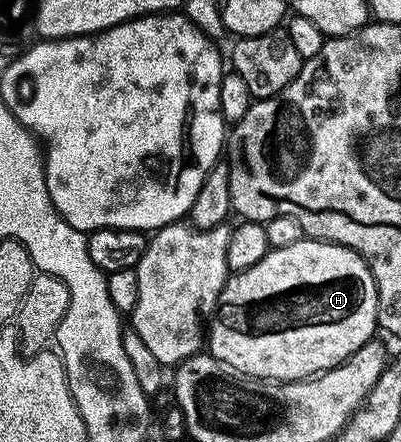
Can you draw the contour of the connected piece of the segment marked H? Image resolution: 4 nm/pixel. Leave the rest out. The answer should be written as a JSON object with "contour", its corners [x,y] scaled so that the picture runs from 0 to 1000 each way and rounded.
{"contour":[[[773,534],[756,536],[753,545],[738,552],[718,552],[718,561],[671,566],[658,588],[628,597],[628,606],[576,618],[549,661],[549,679],[519,731],[519,799],[531,810],[569,824],[581,837],[594,839],[596,846],[611,846],[618,855],[678,864],[736,864],[751,855],[778,855],[786,846],[805,846],[808,839],[845,828],[848,821],[878,808],[908,776],[935,762],[943,747],[943,717],[938,715],[943,654],[928,633],[923,604],[890,570],[870,566],[865,557],[843,557],[835,548],[810,543],[791,545],[781,548]]]}

